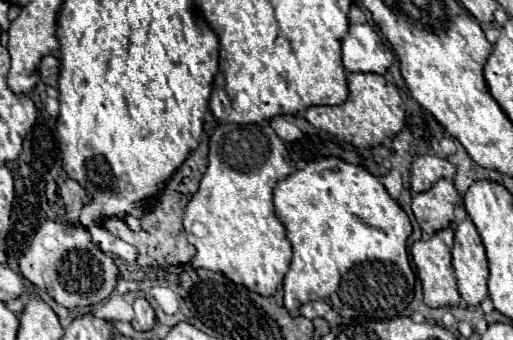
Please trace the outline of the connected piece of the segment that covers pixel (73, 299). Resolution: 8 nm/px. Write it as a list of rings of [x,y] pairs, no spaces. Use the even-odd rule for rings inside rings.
[[[44,221],[40,225],[28,251],[20,257],[18,267],[34,287],[44,289],[56,303],[68,309],[104,301],[118,279],[116,263],[92,243],[86,227],[76,225],[68,229],[56,221]]]

